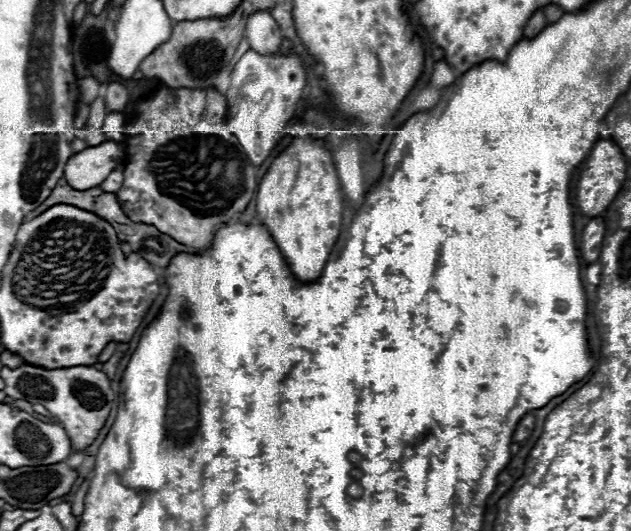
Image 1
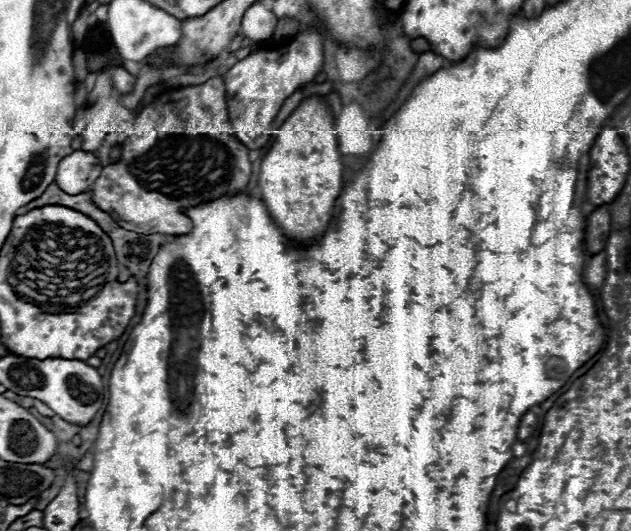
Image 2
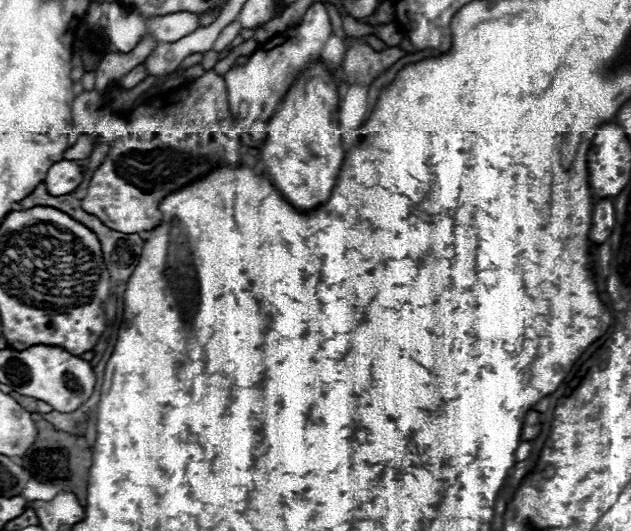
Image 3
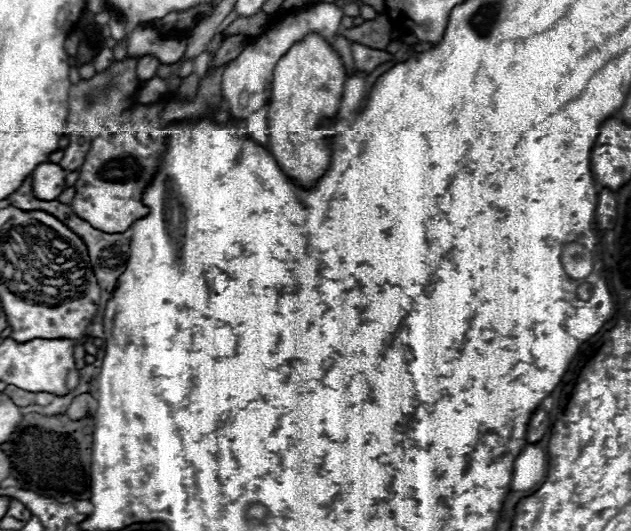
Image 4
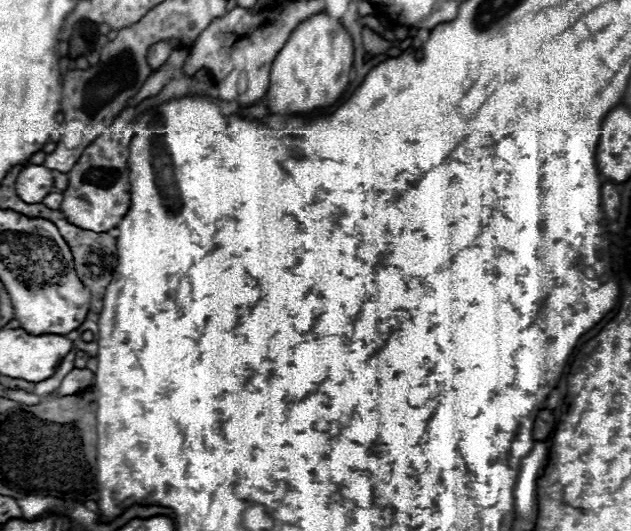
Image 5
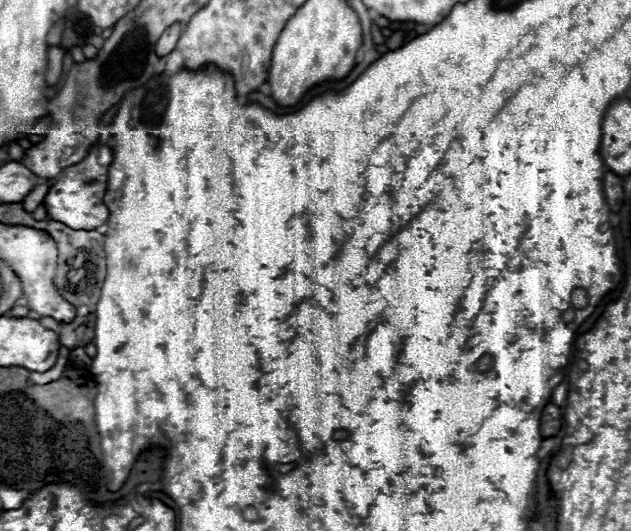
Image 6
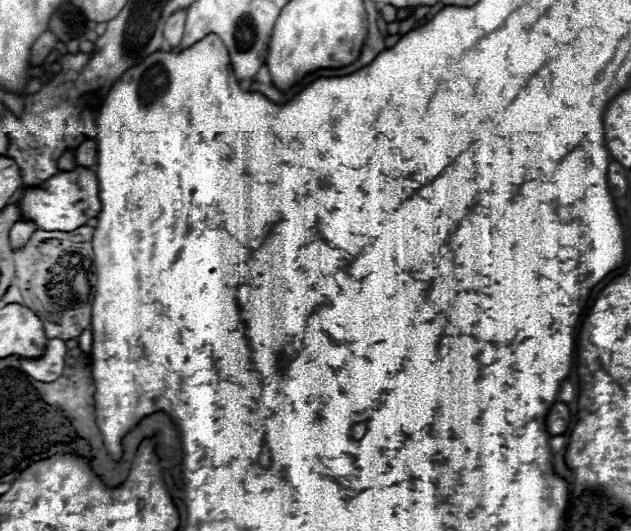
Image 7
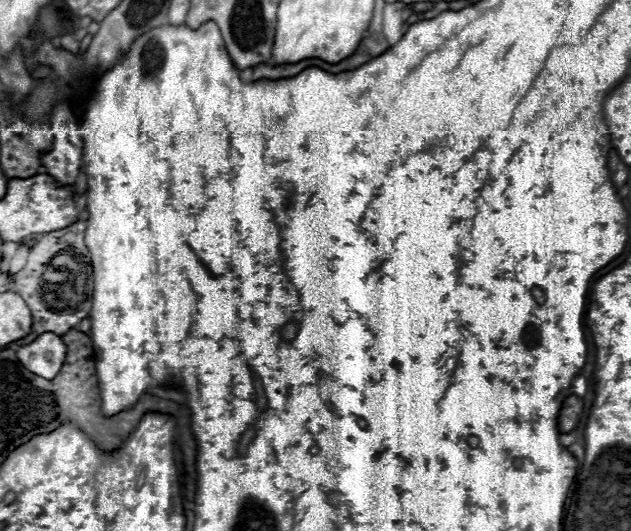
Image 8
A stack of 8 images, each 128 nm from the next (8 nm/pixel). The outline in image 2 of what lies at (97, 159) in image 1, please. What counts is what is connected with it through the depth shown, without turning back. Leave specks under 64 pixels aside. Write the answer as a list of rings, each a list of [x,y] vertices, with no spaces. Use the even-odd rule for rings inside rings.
[[[76,150],[64,160],[60,160],[56,170],[56,184],[64,188],[64,192],[84,192],[102,172],[98,160],[92,152]]]

